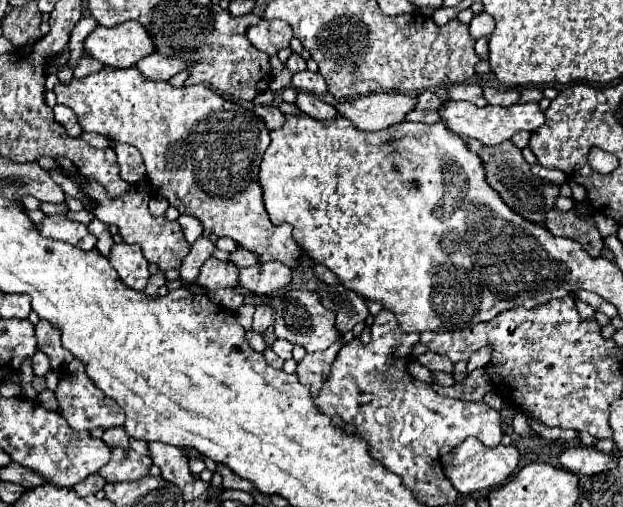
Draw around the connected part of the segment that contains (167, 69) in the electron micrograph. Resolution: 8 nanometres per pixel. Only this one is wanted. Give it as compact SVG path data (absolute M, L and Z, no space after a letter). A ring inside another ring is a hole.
M154 52L150 56L144 56L142 60L136 62L136 68L140 70L140 74L148 80L168 80L170 76L178 74L186 66L188 66L186 60L168 58L168 56L162 56L158 52Z

